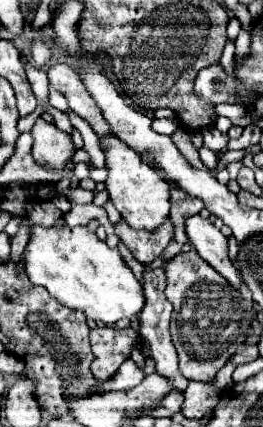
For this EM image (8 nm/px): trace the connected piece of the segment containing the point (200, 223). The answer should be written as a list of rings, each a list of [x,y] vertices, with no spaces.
[[[194,215],[186,221],[186,233],[198,255],[212,265],[236,291],[240,291],[240,273],[228,257],[228,239],[200,215]]]

